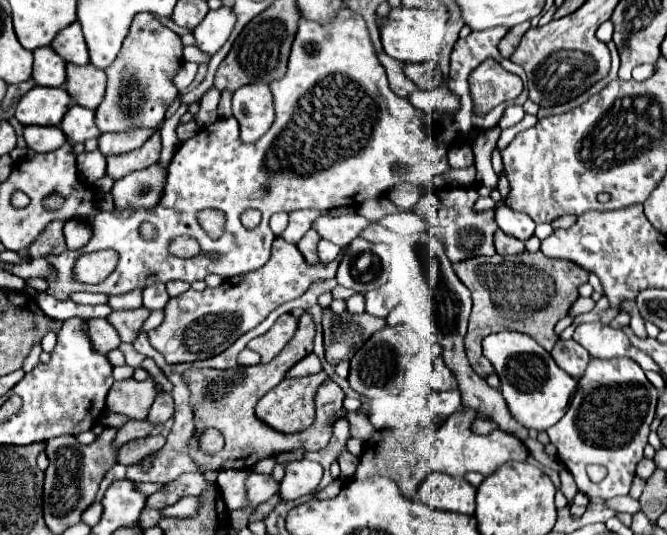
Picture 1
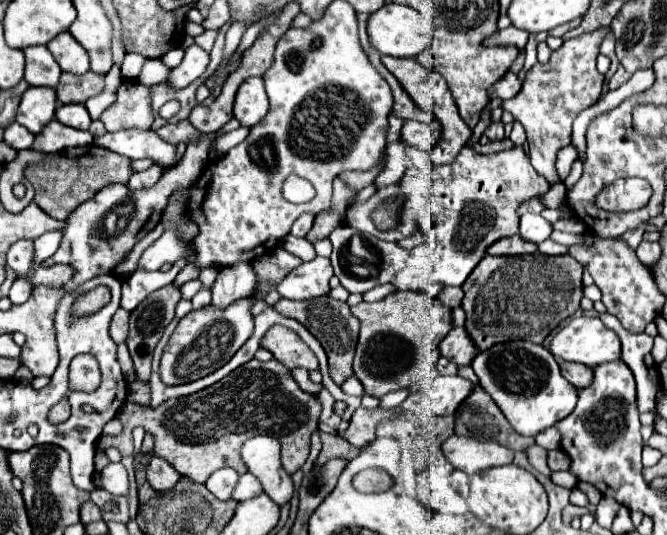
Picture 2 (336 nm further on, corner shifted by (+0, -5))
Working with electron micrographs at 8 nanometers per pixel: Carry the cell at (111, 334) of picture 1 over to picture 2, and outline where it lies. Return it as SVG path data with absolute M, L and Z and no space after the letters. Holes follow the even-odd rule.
M118 308L118 312L114 314L112 318L112 324L110 324L110 336L116 344L124 342L126 336L128 336L128 318L130 314L124 310L124 308Z

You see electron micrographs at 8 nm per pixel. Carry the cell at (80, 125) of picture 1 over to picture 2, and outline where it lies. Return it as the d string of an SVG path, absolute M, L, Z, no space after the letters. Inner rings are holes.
M60 104L56 108L56 120L78 130L88 130L90 126L90 114L84 104L68 104L68 106Z

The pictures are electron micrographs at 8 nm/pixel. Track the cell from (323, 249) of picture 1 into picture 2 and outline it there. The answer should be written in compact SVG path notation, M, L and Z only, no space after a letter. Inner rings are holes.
M316 256L312 262L304 262L294 268L280 284L278 294L288 300L310 300L326 296L330 292L328 280L332 278L332 266L328 258Z

